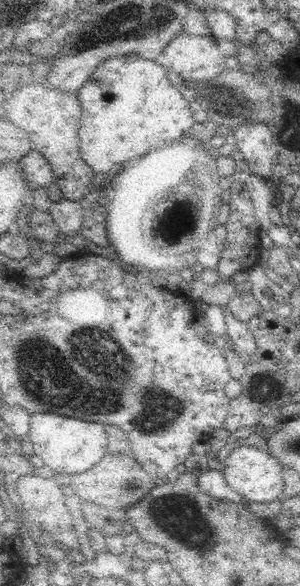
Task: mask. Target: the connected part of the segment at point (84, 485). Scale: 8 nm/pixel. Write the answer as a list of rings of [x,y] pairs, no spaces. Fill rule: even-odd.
[[[106,454],[96,466],[92,466],[78,475],[76,482],[72,482],[74,492],[94,504],[100,504],[104,508],[128,508],[136,504],[140,498],[148,494],[154,487],[154,482],[147,471],[142,470],[142,466],[130,458],[128,454]]]

